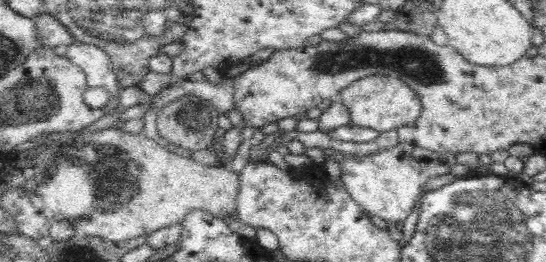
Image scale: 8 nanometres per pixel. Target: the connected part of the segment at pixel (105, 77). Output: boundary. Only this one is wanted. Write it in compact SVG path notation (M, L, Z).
M83 43L72 44L68 46L66 57L83 71L89 89L91 89L91 87L101 87L101 89L104 89L107 94L109 94L110 101L120 95L122 88L113 70L113 63L109 55L103 52L99 47Z

